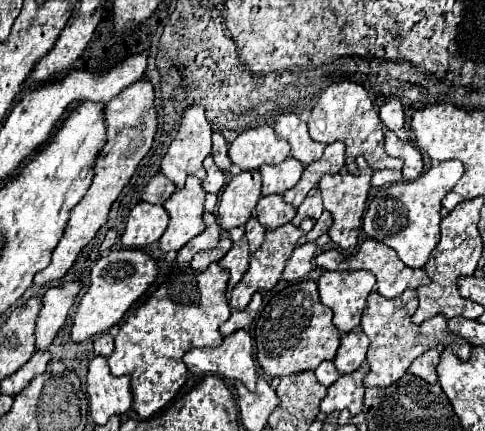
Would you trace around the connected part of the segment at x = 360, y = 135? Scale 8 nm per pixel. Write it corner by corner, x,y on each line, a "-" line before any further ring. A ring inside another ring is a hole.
334,82
330,84
316,106
312,108
310,120
308,120
308,132
310,138
320,142
320,144
332,144
334,140
340,140
346,144
346,166
350,174
356,174
356,158
364,156
364,160
374,168
374,170
384,170
384,168
402,168
400,158
392,158
384,150
384,126
378,118
378,112
374,110
372,100
368,98
368,92
364,86
356,82

